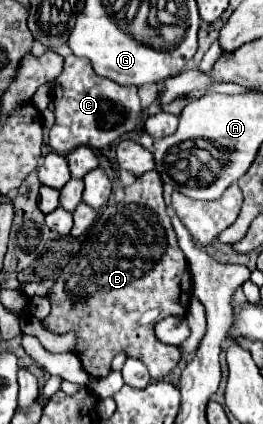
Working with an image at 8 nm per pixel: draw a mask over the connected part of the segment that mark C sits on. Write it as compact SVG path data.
M76 55L64 59L64 71L54 81L52 91L56 121L50 129L48 143L60 155L66 155L80 145L100 149L114 143L124 133L136 129L138 115L142 113L142 103L138 99L136 87L124 87L112 79L96 75L90 61Z

